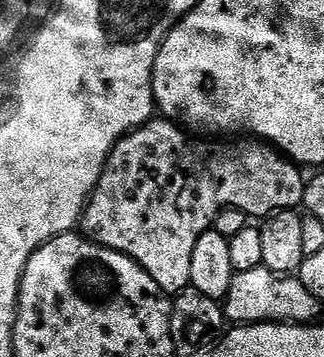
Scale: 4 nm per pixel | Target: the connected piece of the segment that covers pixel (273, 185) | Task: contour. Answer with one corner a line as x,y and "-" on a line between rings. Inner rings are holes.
151,119
145,125
141,125
139,129
131,129
125,137
120,138
114,145
114,149
110,152
110,157
106,161
104,171
100,175
98,185
94,189
94,194
90,196
90,202
86,205
86,212
83,213
80,222
85,236
89,237
92,241
97,241
99,245
104,246
106,249
128,255
137,265
144,267
144,271
148,271
148,275
152,275
152,279
156,279
156,283
161,287
162,292
167,295
177,295
183,289
191,288
192,251
196,251
196,239
200,239
200,235
204,235
212,228
214,220
216,220
218,213
222,209
231,207
242,209
251,218
258,217
254,219
265,219
271,213
278,212
279,209
297,210
302,205
302,200
304,199
307,178
305,176
302,177
303,170
295,162
291,161
289,157
283,155
273,145
261,139
242,139
239,140
242,141
239,145
234,141
237,140
207,139
202,135
195,135
193,132
183,128
174,119

